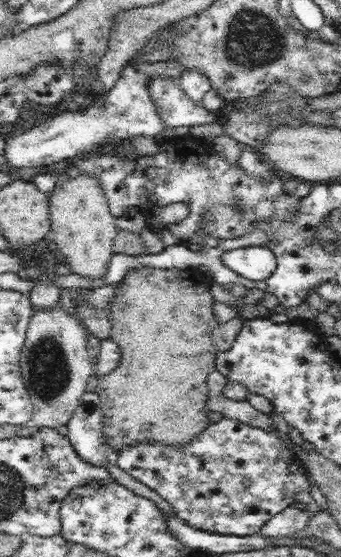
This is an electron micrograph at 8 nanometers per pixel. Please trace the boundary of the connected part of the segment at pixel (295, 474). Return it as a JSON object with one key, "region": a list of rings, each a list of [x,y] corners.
{"region":[[[223,417],[182,445],[166,445],[155,441],[126,445],[113,454],[112,460],[120,469],[166,499],[176,515],[190,527],[222,535],[254,535],[276,513],[290,506],[298,491],[310,492],[309,477],[301,460],[278,435],[278,430],[266,431],[237,419]]]}

